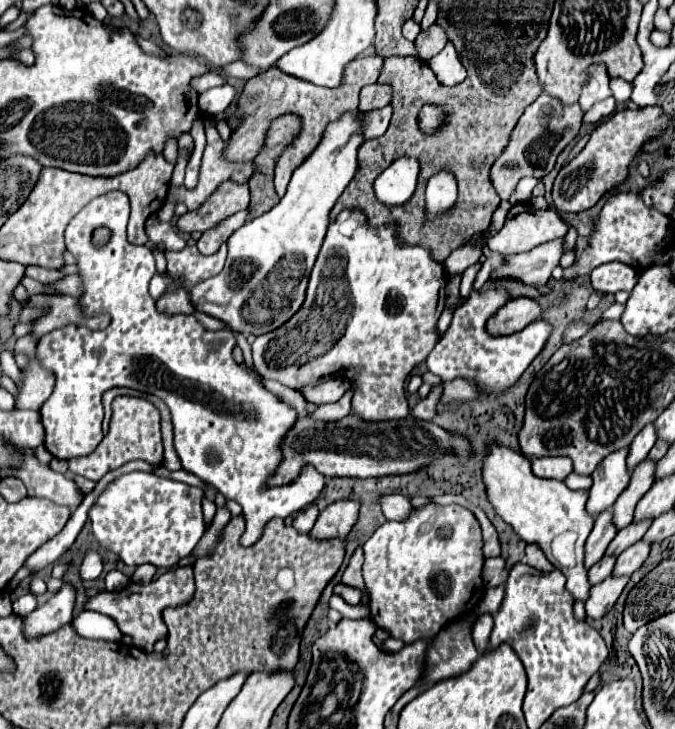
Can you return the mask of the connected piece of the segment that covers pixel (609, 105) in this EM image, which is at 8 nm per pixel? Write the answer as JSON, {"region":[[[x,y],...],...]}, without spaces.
{"region":[[[611,96],[611,98],[607,98],[607,100],[603,100],[603,102],[597,102],[587,114],[585,114],[585,124],[593,124],[593,122],[601,122],[603,118],[607,118],[607,116],[611,116],[615,112],[615,98]]]}

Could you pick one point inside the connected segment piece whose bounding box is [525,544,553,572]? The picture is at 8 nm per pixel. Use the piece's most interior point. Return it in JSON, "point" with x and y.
{"point":[536,558]}

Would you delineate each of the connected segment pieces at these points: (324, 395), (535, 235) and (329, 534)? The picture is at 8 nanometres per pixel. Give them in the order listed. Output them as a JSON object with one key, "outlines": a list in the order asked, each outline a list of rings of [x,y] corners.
{"outlines":[[[[337,376],[323,384],[301,388],[301,394],[313,404],[323,404],[323,402],[337,402],[347,392],[347,388],[349,388],[349,382],[341,376]]],[[[523,202],[523,204],[517,204],[517,206],[523,206],[521,212],[517,212],[515,216],[509,216],[503,224],[503,228],[489,240],[489,250],[493,252],[499,252],[503,256],[513,256],[513,254],[521,254],[521,252],[529,252],[533,250],[535,246],[543,244],[543,242],[549,242],[549,240],[555,240],[555,238],[561,238],[565,236],[565,250],[573,250],[575,248],[575,240],[577,240],[577,232],[575,228],[567,226],[565,220],[561,220],[561,216],[555,212],[555,210],[535,210],[529,202]]],[[[339,500],[335,504],[329,504],[317,516],[317,522],[311,528],[309,536],[313,536],[315,540],[345,538],[357,520],[357,512],[359,512],[357,500]]]]}

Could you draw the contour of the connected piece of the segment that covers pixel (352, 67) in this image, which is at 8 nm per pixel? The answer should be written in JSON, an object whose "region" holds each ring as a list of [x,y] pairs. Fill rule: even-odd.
{"region":[[[381,56],[355,58],[353,62],[349,62],[345,66],[343,82],[337,88],[315,86],[315,84],[309,84],[307,80],[301,82],[295,76],[285,76],[285,72],[281,72],[277,66],[271,66],[269,70],[253,76],[251,80],[247,80],[247,84],[239,96],[237,112],[235,112],[239,124],[231,132],[231,136],[223,148],[223,158],[229,162],[253,160],[257,156],[259,148],[263,146],[265,132],[269,128],[269,122],[275,116],[287,114],[287,112],[301,116],[303,118],[301,136],[297,136],[295,142],[281,154],[275,168],[275,190],[280,198],[283,197],[293,174],[293,168],[297,168],[297,164],[301,164],[301,160],[305,160],[305,156],[309,156],[309,152],[313,152],[313,148],[317,148],[317,144],[321,142],[321,132],[325,132],[327,124],[337,120],[337,116],[341,116],[341,112],[358,111],[361,125],[364,128],[365,139],[377,138],[387,130],[393,114],[392,106],[389,104],[391,102],[391,88],[389,86],[385,88],[383,84],[374,84],[381,73],[381,64],[383,64]],[[368,84],[371,86],[366,86]],[[358,104],[361,110],[371,110],[371,112],[360,112]]]}

